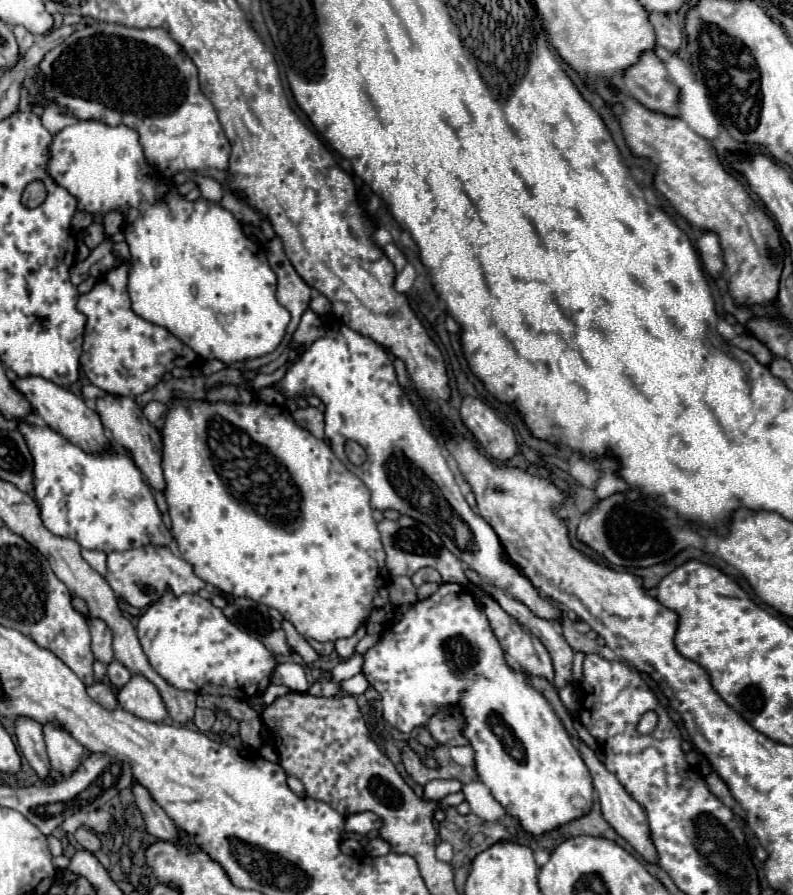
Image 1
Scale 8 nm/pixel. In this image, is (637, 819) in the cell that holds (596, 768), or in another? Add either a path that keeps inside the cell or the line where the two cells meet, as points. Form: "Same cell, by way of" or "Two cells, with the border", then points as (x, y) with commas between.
Same cell, by way of (603, 773), (638, 817)

